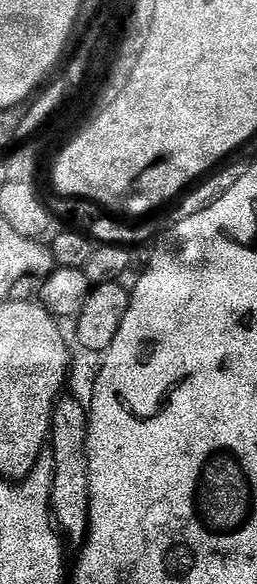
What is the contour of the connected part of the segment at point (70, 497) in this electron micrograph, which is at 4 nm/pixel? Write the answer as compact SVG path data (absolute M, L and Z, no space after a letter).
M62 396L53 410L53 426L49 430L53 483L51 504L54 523L64 541L84 543L89 532L89 415L84 401Z

